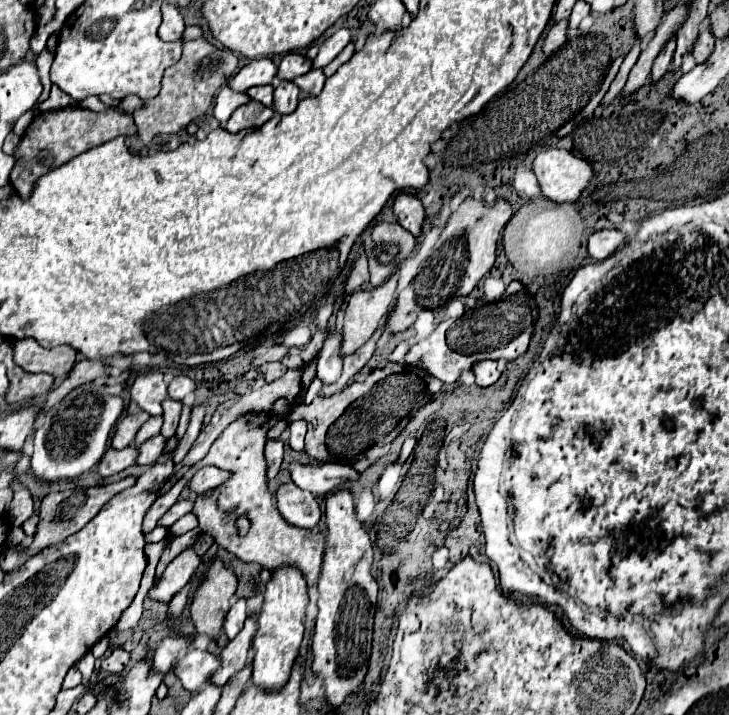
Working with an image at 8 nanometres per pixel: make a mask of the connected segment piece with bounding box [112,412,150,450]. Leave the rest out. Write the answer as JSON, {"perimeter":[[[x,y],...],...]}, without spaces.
{"perimeter":[[[140,412],[140,414],[136,414],[136,416],[132,416],[132,414],[122,416],[122,418],[118,420],[116,432],[114,432],[114,436],[112,436],[112,448],[122,450],[122,448],[130,446],[130,444],[134,442],[134,436],[136,436],[140,424],[146,422],[148,418],[150,418],[150,416],[148,416],[146,412]]]}

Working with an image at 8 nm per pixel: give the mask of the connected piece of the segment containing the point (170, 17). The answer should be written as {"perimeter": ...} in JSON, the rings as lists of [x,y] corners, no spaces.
{"perimeter":[[[162,4],[162,24],[158,30],[158,36],[164,42],[172,42],[172,40],[182,40],[184,34],[184,20],[178,12],[178,8],[174,4]]]}

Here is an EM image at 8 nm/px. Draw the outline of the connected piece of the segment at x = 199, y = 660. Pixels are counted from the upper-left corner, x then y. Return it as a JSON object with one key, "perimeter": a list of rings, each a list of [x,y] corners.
{"perimeter":[[[188,650],[174,666],[176,676],[182,680],[182,686],[190,692],[200,692],[210,684],[212,674],[220,668],[220,656],[208,650]]]}

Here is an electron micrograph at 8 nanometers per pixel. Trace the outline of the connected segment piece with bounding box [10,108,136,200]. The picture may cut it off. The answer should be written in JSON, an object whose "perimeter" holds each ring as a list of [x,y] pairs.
{"perimeter":[[[60,108],[60,110],[52,110],[52,112],[42,112],[38,118],[32,120],[30,128],[26,130],[26,134],[16,150],[16,156],[20,156],[20,158],[10,174],[10,184],[14,186],[14,190],[18,192],[18,196],[22,200],[28,200],[34,184],[50,170],[66,164],[74,156],[78,156],[94,146],[100,146],[116,136],[122,136],[122,134],[130,136],[134,132],[136,132],[134,120],[116,110],[90,112],[86,108]]]}

